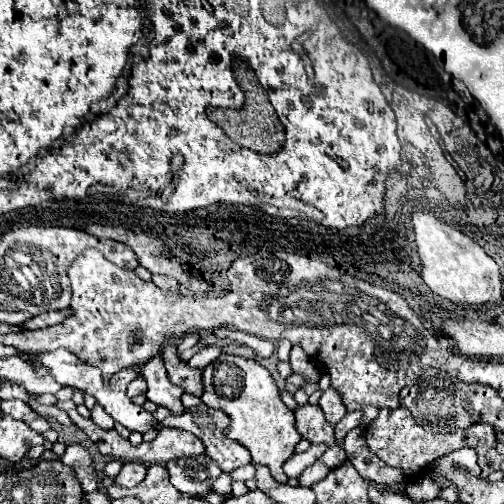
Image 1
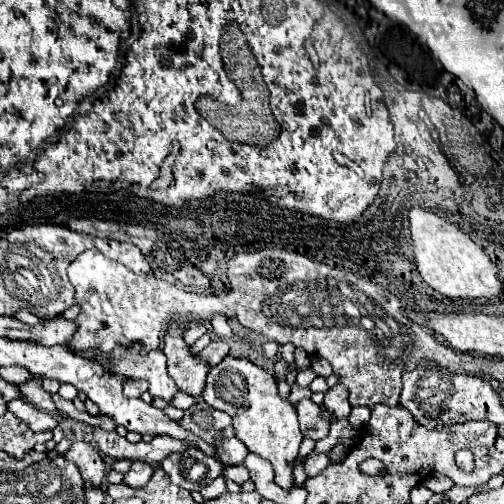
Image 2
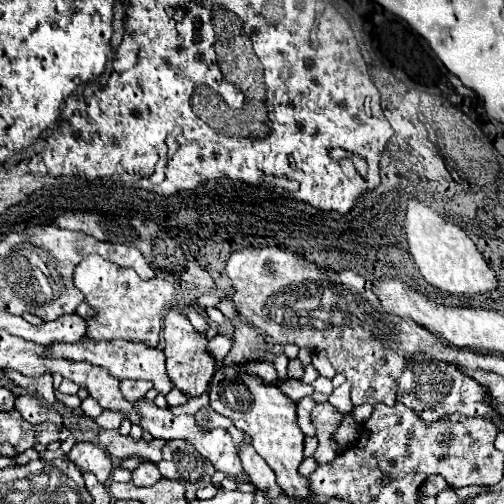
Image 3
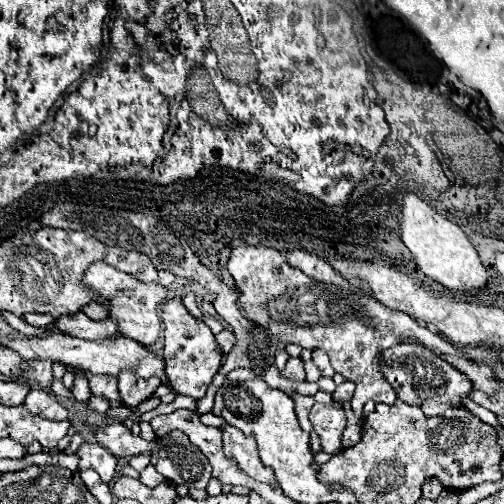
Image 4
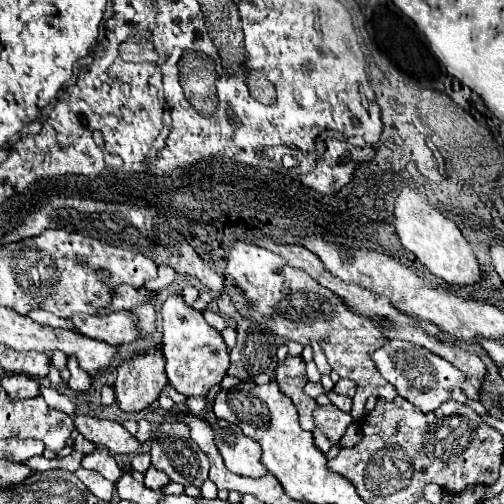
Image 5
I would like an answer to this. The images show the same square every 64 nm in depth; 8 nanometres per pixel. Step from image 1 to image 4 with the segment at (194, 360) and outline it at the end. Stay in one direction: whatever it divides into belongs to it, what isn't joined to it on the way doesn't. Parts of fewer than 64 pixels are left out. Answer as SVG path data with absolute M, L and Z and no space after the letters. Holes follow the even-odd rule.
M222 330L222 332L216 336L216 340L218 340L218 344L222 346L222 352L228 354L230 348L234 346L234 342L236 342L236 336L234 336L232 330Z

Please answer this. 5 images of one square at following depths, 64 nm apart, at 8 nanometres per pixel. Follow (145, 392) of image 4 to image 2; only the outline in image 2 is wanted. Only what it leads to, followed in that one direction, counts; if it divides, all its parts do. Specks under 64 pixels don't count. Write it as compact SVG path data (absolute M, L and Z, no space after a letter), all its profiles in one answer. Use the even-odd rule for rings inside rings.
M130 380L124 384L124 396L128 396L128 398L138 398L146 390L148 390L146 380Z

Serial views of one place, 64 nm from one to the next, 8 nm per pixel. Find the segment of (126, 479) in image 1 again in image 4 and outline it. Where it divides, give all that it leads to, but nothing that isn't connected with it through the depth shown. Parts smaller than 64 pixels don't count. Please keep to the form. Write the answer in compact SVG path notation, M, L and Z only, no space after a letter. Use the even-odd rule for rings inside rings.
M150 464L146 470L142 470L140 472L140 482L142 484L146 484L148 488L156 488L158 484L162 484L166 478L160 474L160 472L156 472L156 468L154 468L154 464Z

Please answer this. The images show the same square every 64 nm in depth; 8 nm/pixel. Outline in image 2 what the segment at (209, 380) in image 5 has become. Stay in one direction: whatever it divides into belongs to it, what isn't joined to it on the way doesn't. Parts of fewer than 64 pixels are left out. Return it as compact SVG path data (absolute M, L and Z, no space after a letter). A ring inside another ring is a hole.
M170 322L164 336L164 354L168 358L168 374L176 382L176 386L198 398L206 386L206 376L210 372L210 364L196 358L192 348L184 342L184 324Z

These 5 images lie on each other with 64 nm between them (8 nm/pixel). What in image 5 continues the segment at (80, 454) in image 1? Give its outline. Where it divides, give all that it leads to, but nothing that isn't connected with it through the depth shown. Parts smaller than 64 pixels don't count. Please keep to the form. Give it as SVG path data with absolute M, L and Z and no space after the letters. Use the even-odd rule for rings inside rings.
M96 448L96 452L84 456L82 466L88 468L88 470L100 472L100 474L102 474L106 480L110 480L110 482L118 482L120 476L124 474L122 468L118 470L118 462L114 460L114 456L112 456L106 448Z

